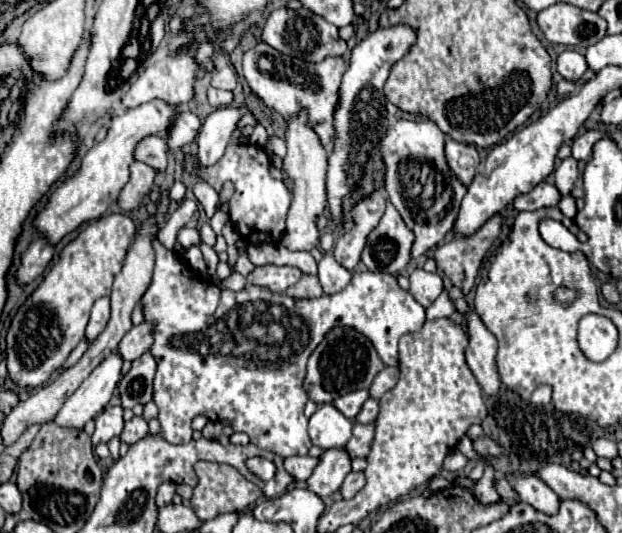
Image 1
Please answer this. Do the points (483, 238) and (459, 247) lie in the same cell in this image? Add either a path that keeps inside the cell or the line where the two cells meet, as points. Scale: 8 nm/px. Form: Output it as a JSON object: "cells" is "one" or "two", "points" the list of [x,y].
{"cells":"one","points":[[471,243]]}

